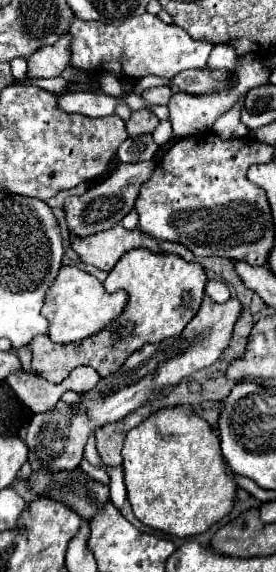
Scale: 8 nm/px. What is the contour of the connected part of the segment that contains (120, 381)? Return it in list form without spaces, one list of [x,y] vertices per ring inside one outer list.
[[[204,297],[202,307],[178,337],[164,339],[160,347],[148,343],[140,351],[132,353],[132,357],[116,373],[112,373],[110,377],[102,377],[94,389],[80,393],[80,405],[58,401],[50,411],[34,413],[28,423],[26,435],[26,445],[30,449],[28,461],[32,471],[44,469],[50,473],[58,473],[76,469],[84,457],[84,447],[96,429],[126,417],[130,411],[146,403],[148,395],[154,389],[176,385],[180,379],[186,379],[194,371],[212,365],[220,357],[222,349],[228,347],[232,329],[240,315],[242,303],[238,299],[228,299],[220,305],[210,297]]]

